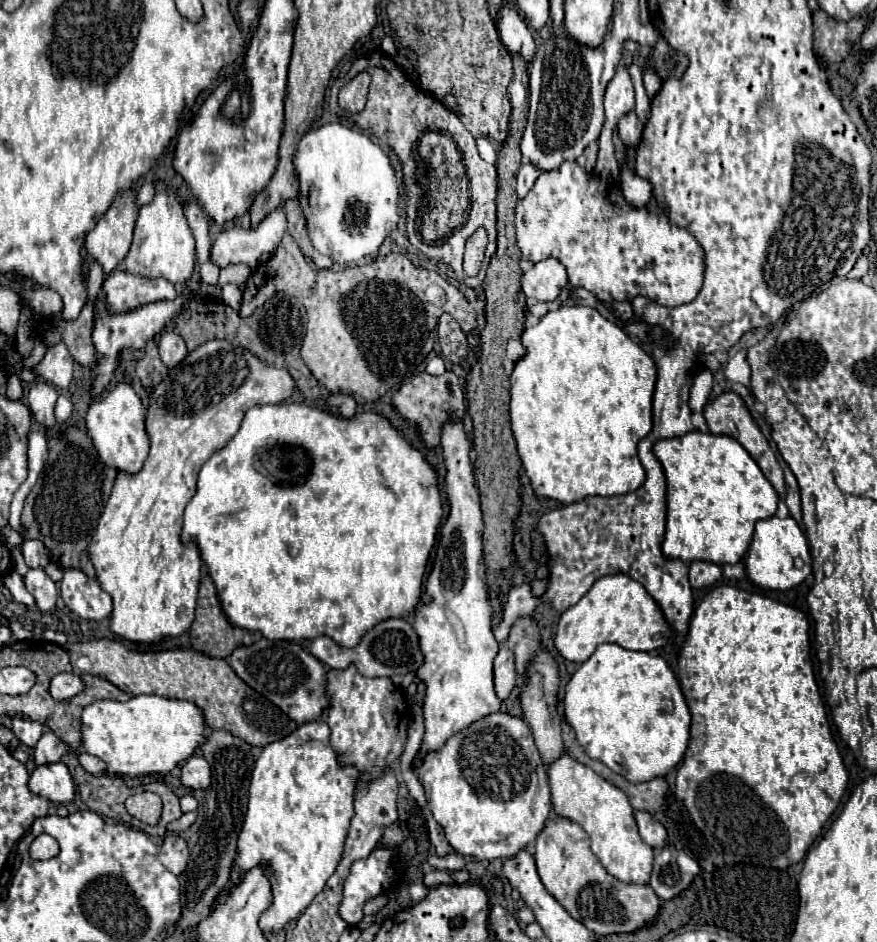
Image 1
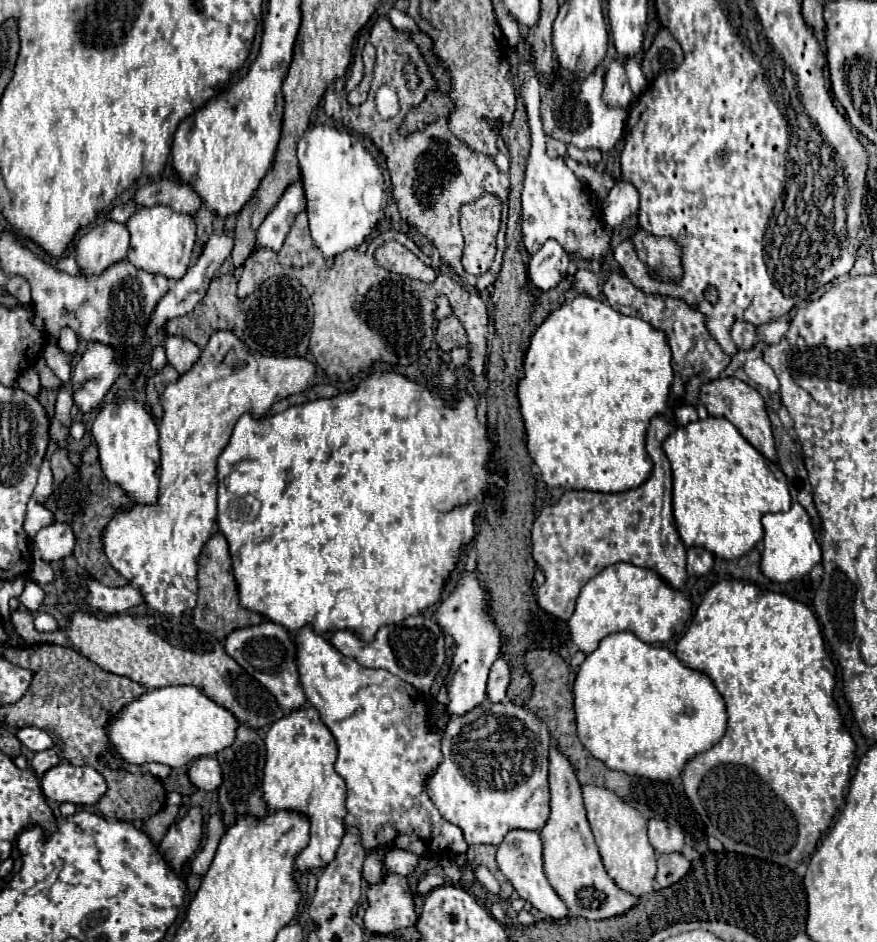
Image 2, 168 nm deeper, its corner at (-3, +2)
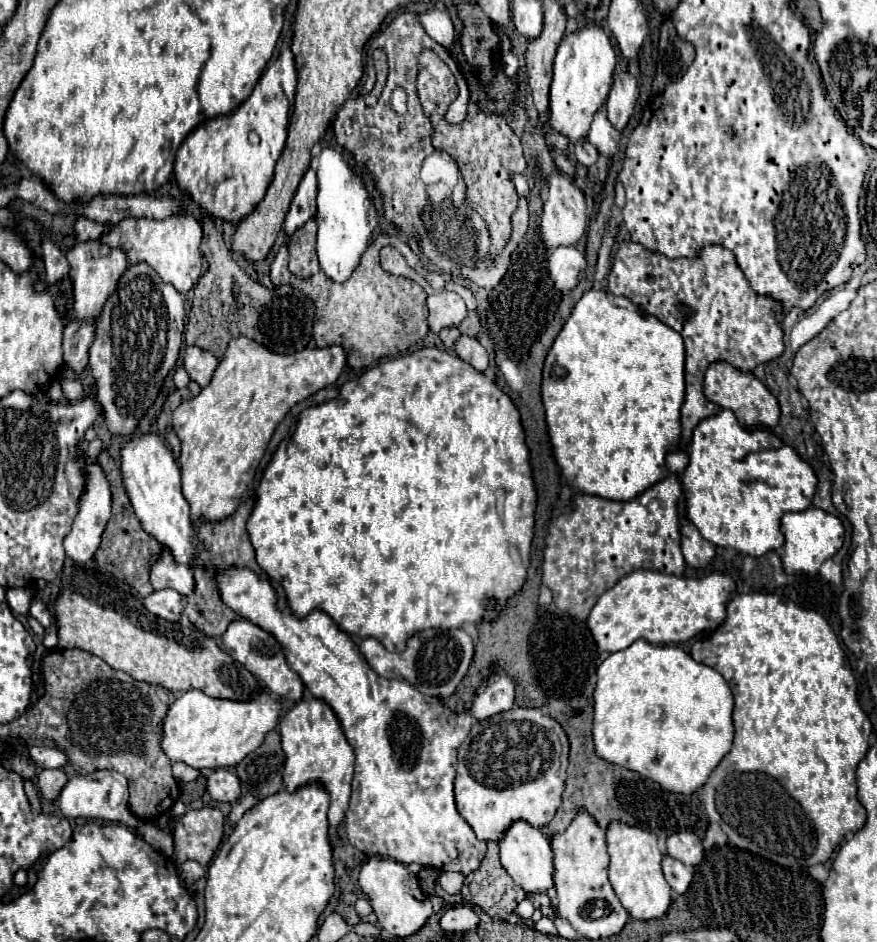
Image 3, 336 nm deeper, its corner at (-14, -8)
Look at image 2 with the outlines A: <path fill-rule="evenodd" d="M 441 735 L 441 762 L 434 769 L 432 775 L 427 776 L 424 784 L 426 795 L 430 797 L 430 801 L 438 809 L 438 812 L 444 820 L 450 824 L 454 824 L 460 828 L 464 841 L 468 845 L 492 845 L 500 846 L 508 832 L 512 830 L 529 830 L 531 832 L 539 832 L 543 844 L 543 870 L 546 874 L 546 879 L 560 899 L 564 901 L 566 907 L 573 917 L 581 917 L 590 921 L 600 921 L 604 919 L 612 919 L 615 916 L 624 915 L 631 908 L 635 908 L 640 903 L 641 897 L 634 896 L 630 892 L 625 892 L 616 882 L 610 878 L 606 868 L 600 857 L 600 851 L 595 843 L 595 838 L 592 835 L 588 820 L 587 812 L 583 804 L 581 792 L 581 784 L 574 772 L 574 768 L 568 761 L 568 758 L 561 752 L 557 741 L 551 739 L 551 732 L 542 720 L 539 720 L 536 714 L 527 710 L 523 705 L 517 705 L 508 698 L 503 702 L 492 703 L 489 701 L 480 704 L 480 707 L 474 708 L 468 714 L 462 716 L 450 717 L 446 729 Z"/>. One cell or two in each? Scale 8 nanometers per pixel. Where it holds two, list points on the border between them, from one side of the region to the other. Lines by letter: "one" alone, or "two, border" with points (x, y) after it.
A: two, border (552, 740), (547, 757), (550, 809), (548, 819), (539, 833)

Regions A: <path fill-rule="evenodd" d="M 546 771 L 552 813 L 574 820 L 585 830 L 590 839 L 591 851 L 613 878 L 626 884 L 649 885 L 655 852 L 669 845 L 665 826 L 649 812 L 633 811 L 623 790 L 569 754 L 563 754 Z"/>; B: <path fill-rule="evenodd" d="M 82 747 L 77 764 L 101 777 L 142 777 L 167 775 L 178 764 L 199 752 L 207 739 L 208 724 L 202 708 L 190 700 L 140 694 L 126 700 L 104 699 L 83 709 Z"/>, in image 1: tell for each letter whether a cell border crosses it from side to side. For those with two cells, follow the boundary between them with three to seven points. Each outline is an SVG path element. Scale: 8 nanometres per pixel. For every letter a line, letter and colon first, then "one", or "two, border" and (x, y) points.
A: two, border (634, 811), (633, 815), (638, 833), (654, 852)
B: two, border (82, 753), (91, 753), (99, 757), (105, 763), (108, 774)

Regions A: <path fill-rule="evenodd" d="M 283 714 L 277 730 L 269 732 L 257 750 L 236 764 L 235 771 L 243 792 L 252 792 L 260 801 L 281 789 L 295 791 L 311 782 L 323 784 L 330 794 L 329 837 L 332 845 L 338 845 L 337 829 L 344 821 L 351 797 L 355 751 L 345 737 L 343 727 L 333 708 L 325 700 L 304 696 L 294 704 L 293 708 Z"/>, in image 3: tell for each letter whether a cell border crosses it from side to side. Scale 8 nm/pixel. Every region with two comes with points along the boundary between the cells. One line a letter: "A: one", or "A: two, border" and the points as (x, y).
A: two, border (277, 730), (280, 733), (282, 752), (285, 756), (282, 772), (284, 788)

